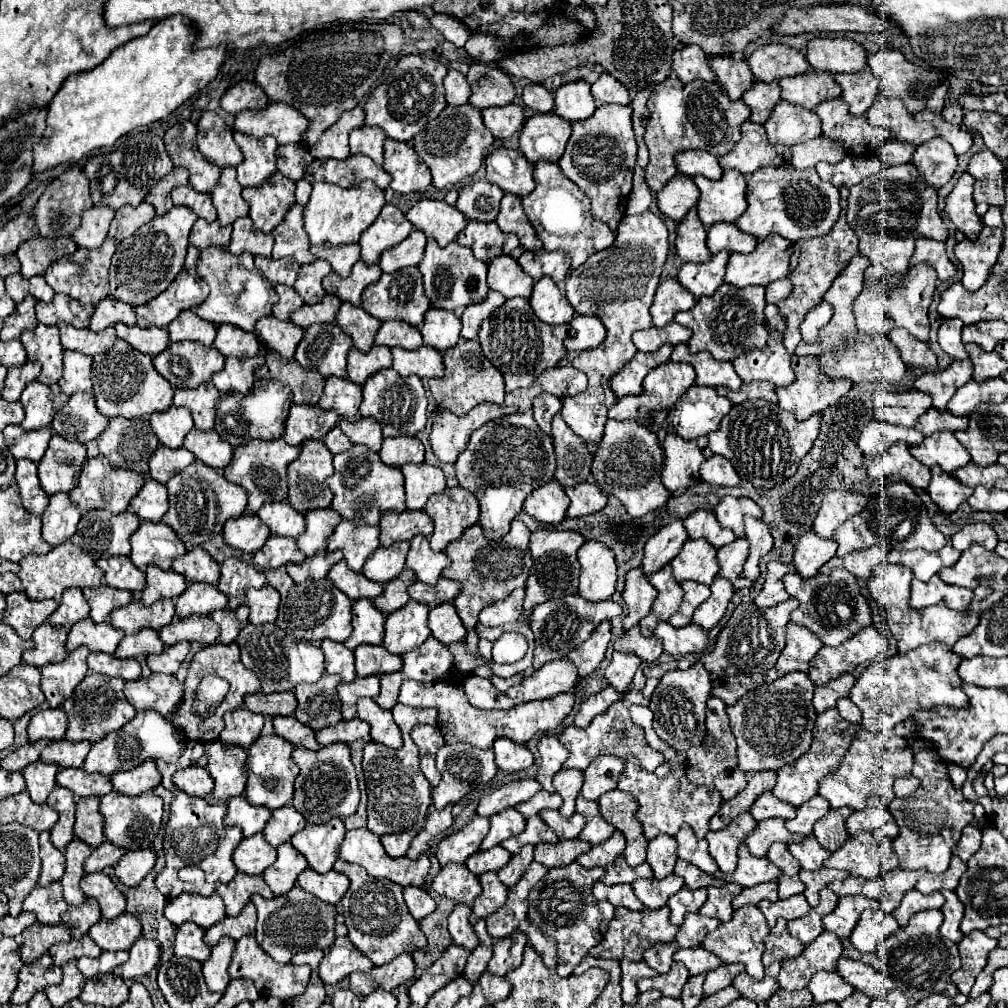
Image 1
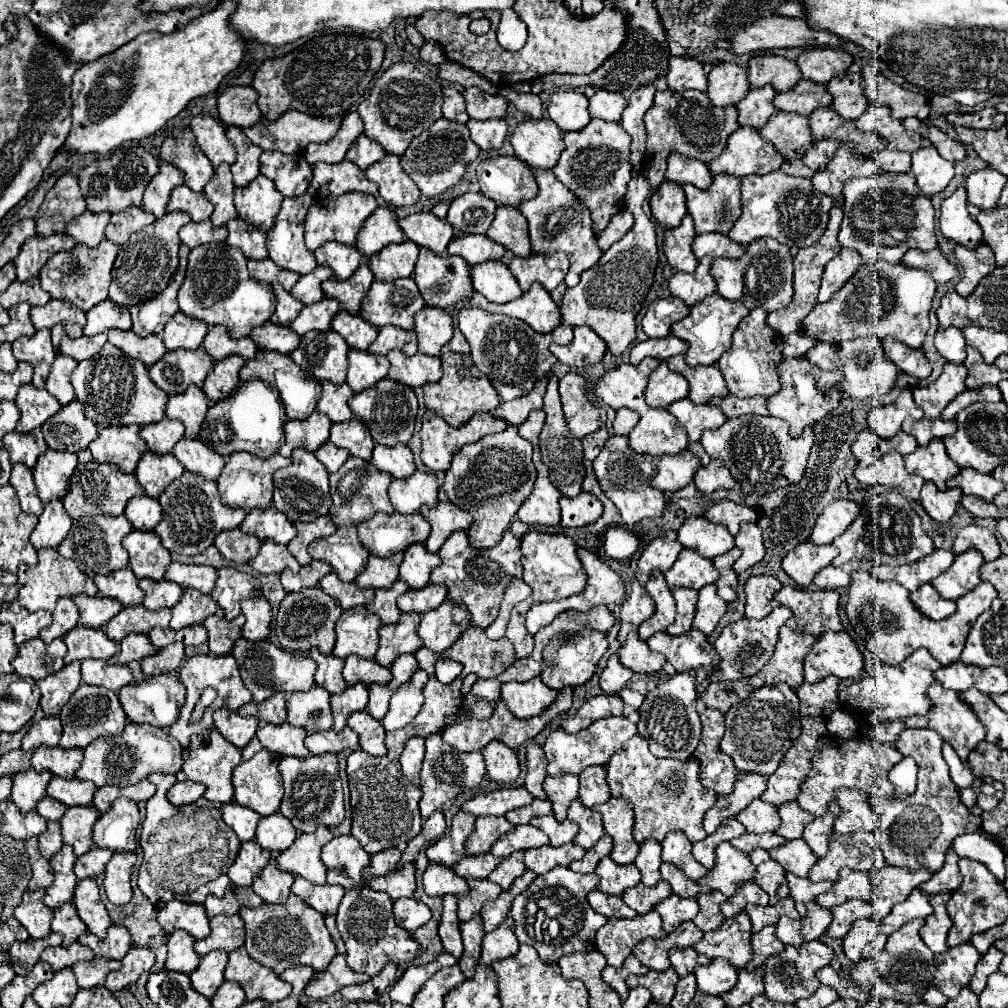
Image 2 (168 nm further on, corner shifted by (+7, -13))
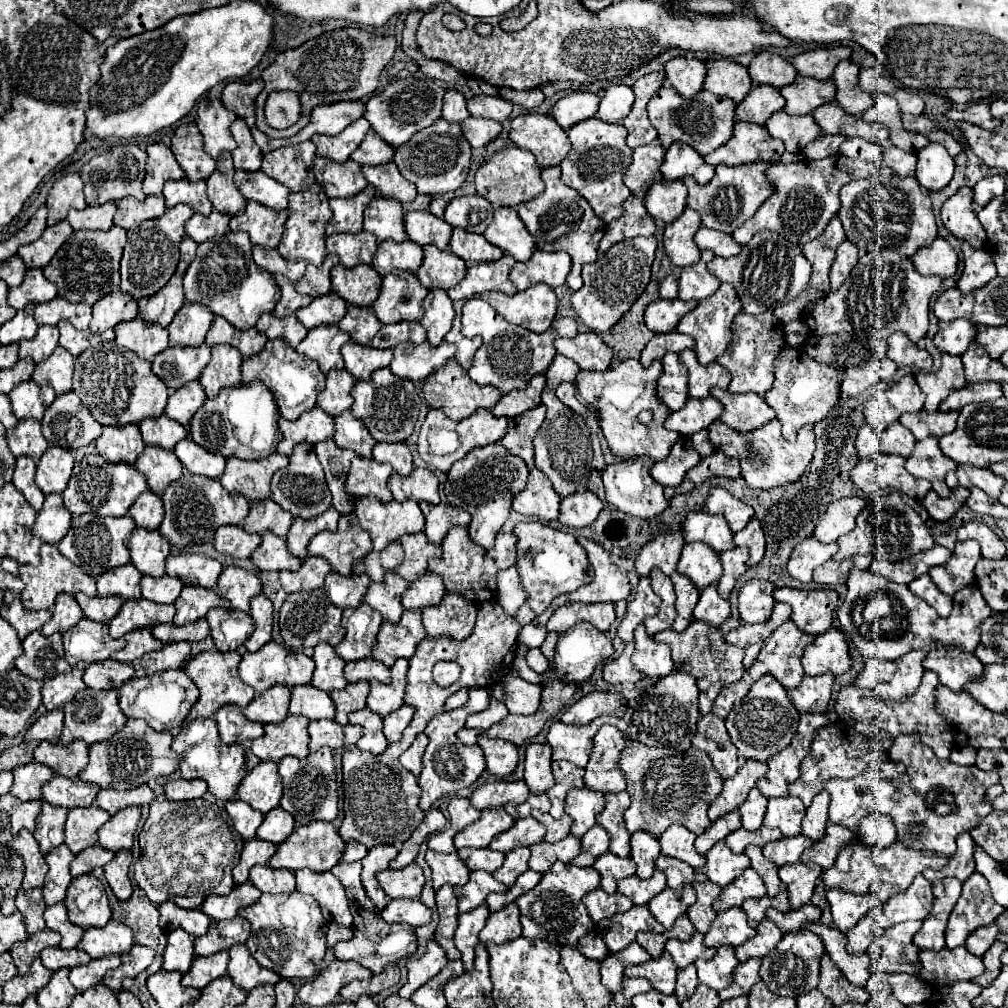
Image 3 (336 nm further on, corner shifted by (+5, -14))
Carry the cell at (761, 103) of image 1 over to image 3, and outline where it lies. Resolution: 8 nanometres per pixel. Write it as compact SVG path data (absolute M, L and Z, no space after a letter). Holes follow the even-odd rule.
M768 84L754 86L750 94L736 106L736 118L752 124L766 124L766 120L784 108L782 94Z

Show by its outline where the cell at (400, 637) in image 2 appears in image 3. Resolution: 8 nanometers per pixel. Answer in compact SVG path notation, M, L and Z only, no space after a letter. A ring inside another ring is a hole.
M406 610L400 622L382 622L372 658L390 668L398 658L410 658L422 638L426 638L426 630L422 626L420 610Z

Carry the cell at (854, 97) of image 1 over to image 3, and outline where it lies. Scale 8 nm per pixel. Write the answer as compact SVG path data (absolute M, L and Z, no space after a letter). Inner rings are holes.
M842 60L834 70L834 84L838 88L836 100L842 104L842 108L854 116L860 116L870 104L872 96L864 92L858 84L858 72L860 68L852 60Z

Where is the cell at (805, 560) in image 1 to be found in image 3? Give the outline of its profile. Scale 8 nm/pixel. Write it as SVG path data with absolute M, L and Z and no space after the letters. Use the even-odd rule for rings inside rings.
M806 538L794 548L788 560L790 576L800 582L812 582L814 568L830 560L836 550L838 550L836 544L822 544L816 538Z

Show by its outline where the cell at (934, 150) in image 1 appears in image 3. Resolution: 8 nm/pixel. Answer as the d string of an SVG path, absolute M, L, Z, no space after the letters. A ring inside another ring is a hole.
M928 144L918 152L916 180L926 190L942 190L954 174L954 160L940 144Z

